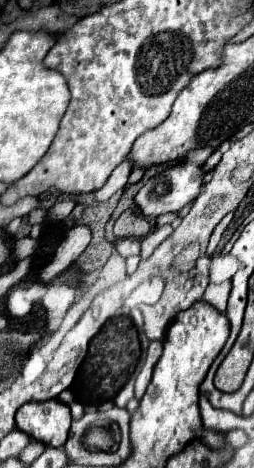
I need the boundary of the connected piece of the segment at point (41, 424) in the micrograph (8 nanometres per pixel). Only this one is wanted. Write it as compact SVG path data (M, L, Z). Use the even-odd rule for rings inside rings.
M58 400L30 402L16 412L16 428L52 448L64 446L70 422L70 408Z

